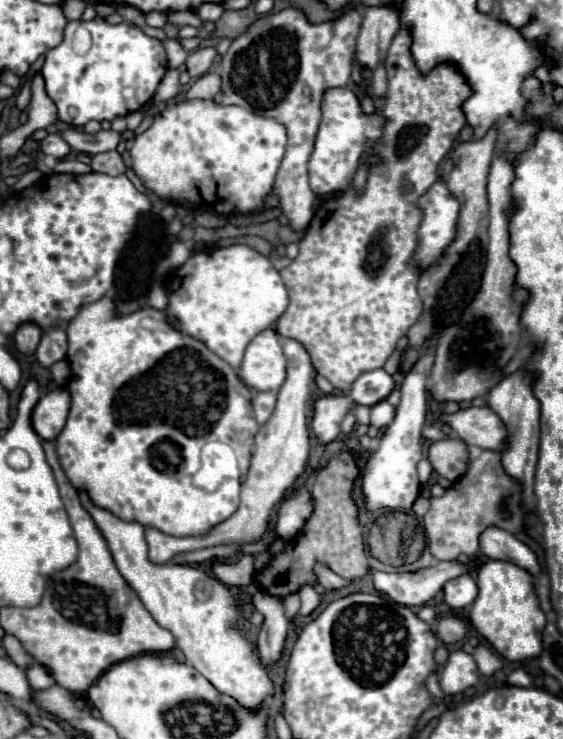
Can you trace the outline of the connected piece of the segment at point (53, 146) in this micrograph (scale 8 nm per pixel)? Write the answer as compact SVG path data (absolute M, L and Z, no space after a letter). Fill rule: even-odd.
M48 133L40 141L40 149L42 149L44 155L52 155L56 159L64 159L70 153L70 145L62 139L60 133Z

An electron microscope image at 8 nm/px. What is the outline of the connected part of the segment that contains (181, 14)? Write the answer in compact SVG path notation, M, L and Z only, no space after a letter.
M174 11L174 13L168 13L168 21L174 23L174 25L192 25L196 29L204 27L204 21L194 11Z

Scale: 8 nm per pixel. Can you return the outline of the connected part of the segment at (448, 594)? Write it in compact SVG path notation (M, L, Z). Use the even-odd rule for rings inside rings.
M460 575L456 579L450 579L442 591L446 605L450 605L452 609L464 609L472 605L478 595L478 587L474 585L474 577L470 575Z

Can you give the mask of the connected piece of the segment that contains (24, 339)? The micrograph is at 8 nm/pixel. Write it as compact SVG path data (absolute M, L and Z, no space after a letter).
M22 323L16 333L14 333L14 341L16 347L24 353L34 353L34 347L38 347L38 339L42 337L42 329L36 323Z

